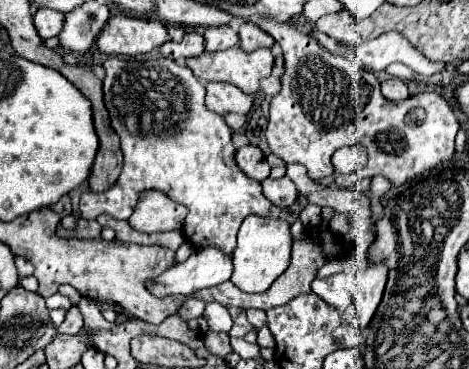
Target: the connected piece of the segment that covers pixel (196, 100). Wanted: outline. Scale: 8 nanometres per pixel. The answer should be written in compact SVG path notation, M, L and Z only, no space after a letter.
M107 58L103 62L105 80L103 80L103 94L105 106L109 110L111 126L121 138L121 150L125 156L123 172L117 184L105 194L83 192L81 196L81 214L87 220L95 220L101 214L109 214L117 220L127 220L137 204L137 198L143 190L157 188L165 192L179 204L189 208L185 218L183 234L195 248L203 246L219 246L223 252L231 254L235 248L235 236L241 222L249 214L263 214L271 212L271 202L263 196L261 184L249 178L239 166L235 164L235 146L231 142L231 128L225 124L223 116L205 108L205 88L193 76L187 66L179 66L175 60L157 58L157 60L119 60Z

